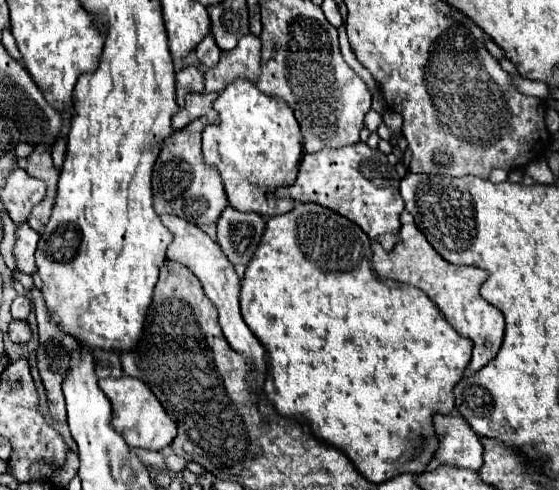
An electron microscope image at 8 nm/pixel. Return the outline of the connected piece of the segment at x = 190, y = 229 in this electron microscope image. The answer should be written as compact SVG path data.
M163 215L161 217L163 225L173 233L173 241L167 249L167 259L177 261L181 265L185 265L189 271L193 271L193 275L201 281L205 295L211 299L211 303L217 307L219 311L219 325L225 333L225 339L229 341L229 345L237 351L247 355L253 365L255 365L255 373L251 375L251 385L257 391L263 391L263 379L265 379L265 349L263 345L257 341L257 337L247 329L247 323L241 317L239 311L239 291L241 291L241 281L233 269L233 265L229 263L229 259L225 257L225 253L221 253L221 247L207 235L203 233L197 225L187 223L185 219L177 217L177 215Z

